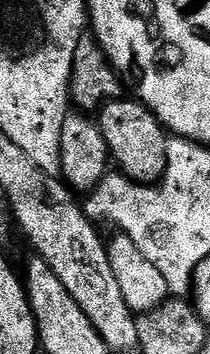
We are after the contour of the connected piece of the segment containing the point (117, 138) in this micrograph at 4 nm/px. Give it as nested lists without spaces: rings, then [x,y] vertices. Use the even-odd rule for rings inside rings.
[[[122,97],[100,108],[99,122],[110,160],[120,174],[136,183],[156,185],[161,182],[169,160],[169,139],[165,126],[154,117],[150,107],[143,106],[136,97]]]

